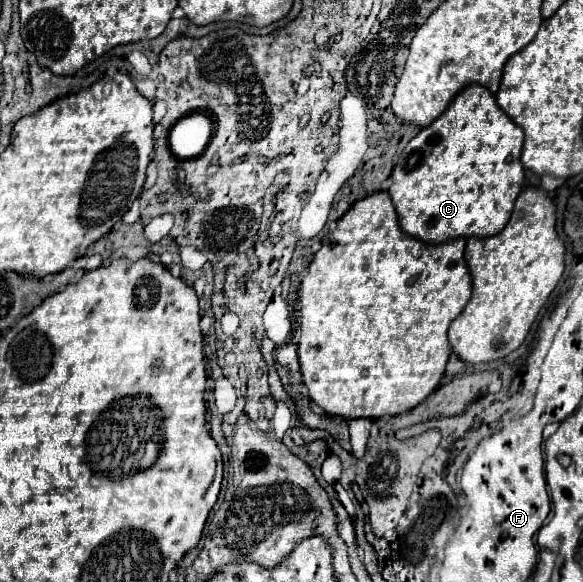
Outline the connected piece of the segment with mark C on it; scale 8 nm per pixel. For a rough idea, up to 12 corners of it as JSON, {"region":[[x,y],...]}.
{"region":[[468,86],[409,141],[389,195],[425,243],[497,235],[523,131]]}

